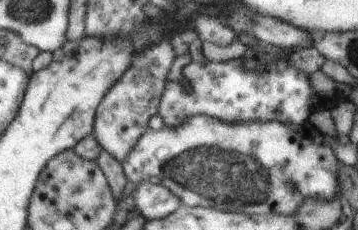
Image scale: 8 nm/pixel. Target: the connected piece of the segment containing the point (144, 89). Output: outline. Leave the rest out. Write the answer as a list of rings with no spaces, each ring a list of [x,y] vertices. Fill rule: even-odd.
[[[170,39],[156,41],[142,53],[136,53],[135,64],[124,74],[124,77],[112,87],[111,92],[104,97],[96,116],[94,136],[102,145],[104,151],[110,153],[118,163],[124,163],[128,155],[132,155],[134,147],[147,132],[148,121],[158,114],[160,99],[166,85],[166,77],[176,61],[176,51]]]

